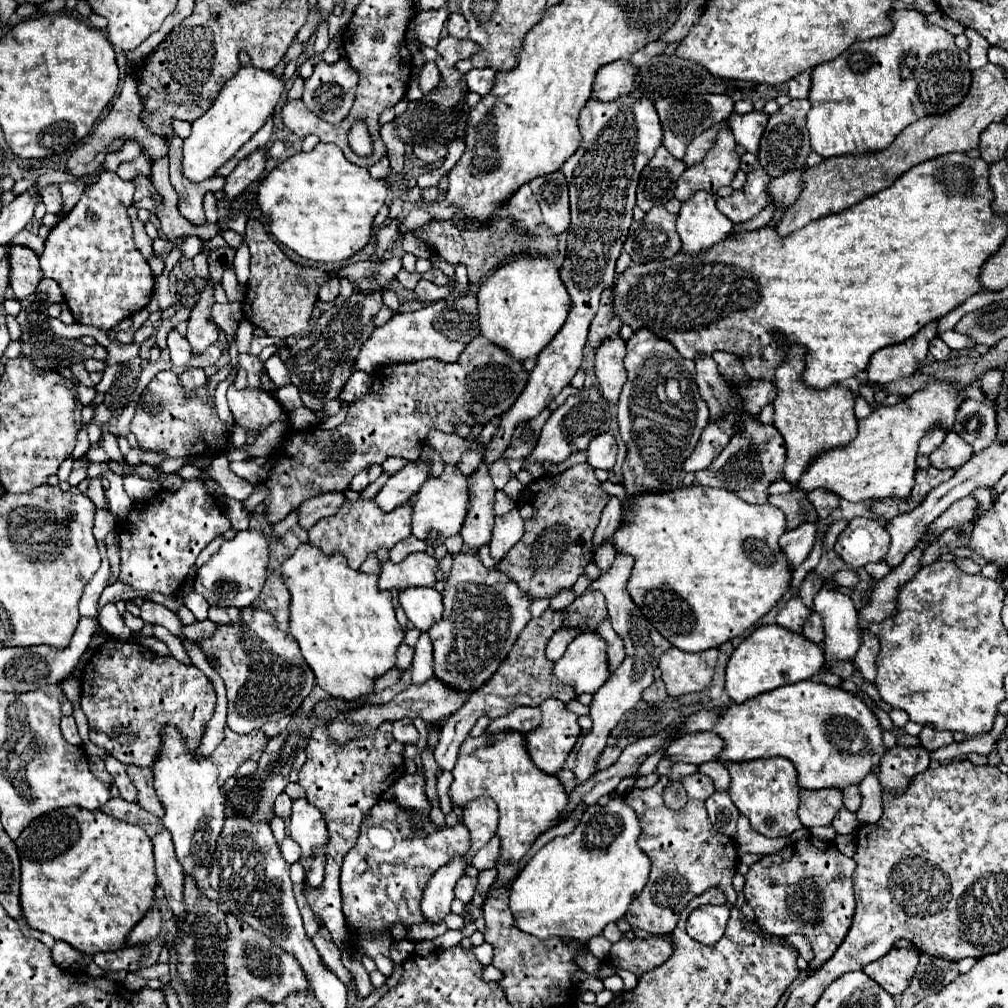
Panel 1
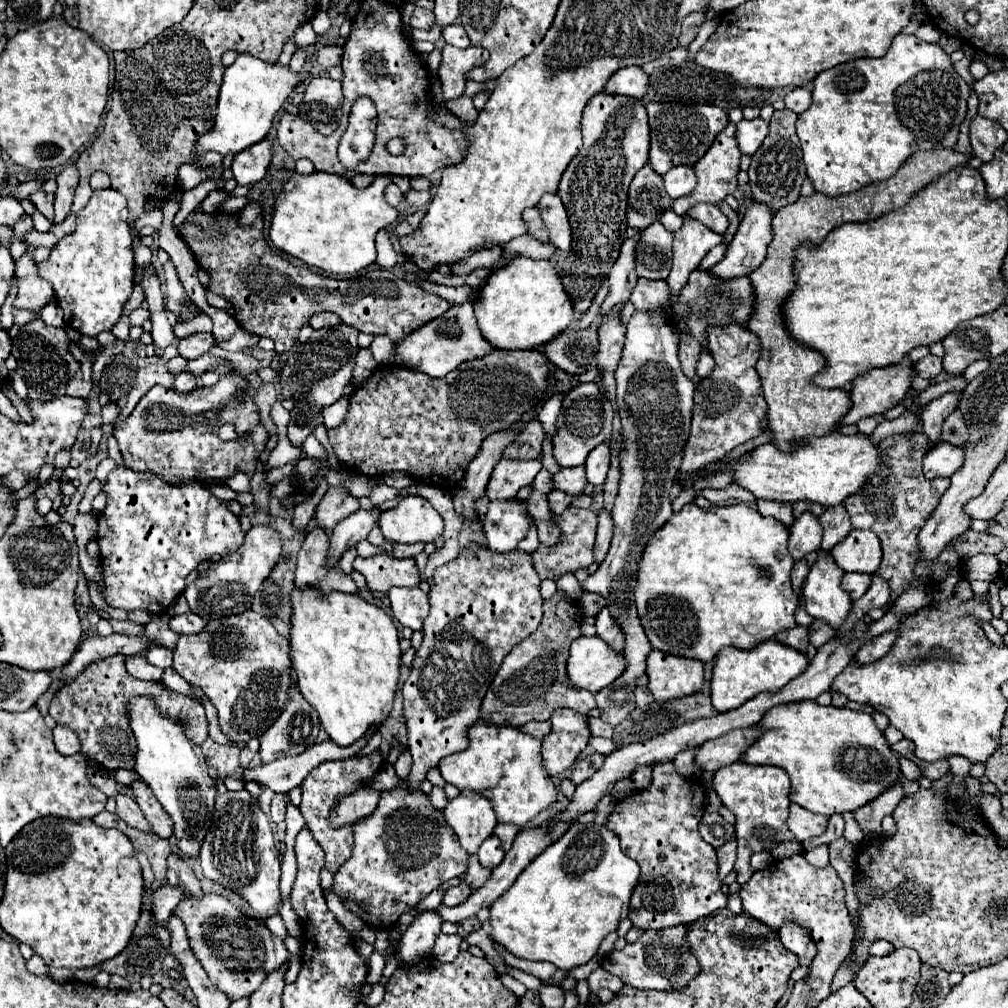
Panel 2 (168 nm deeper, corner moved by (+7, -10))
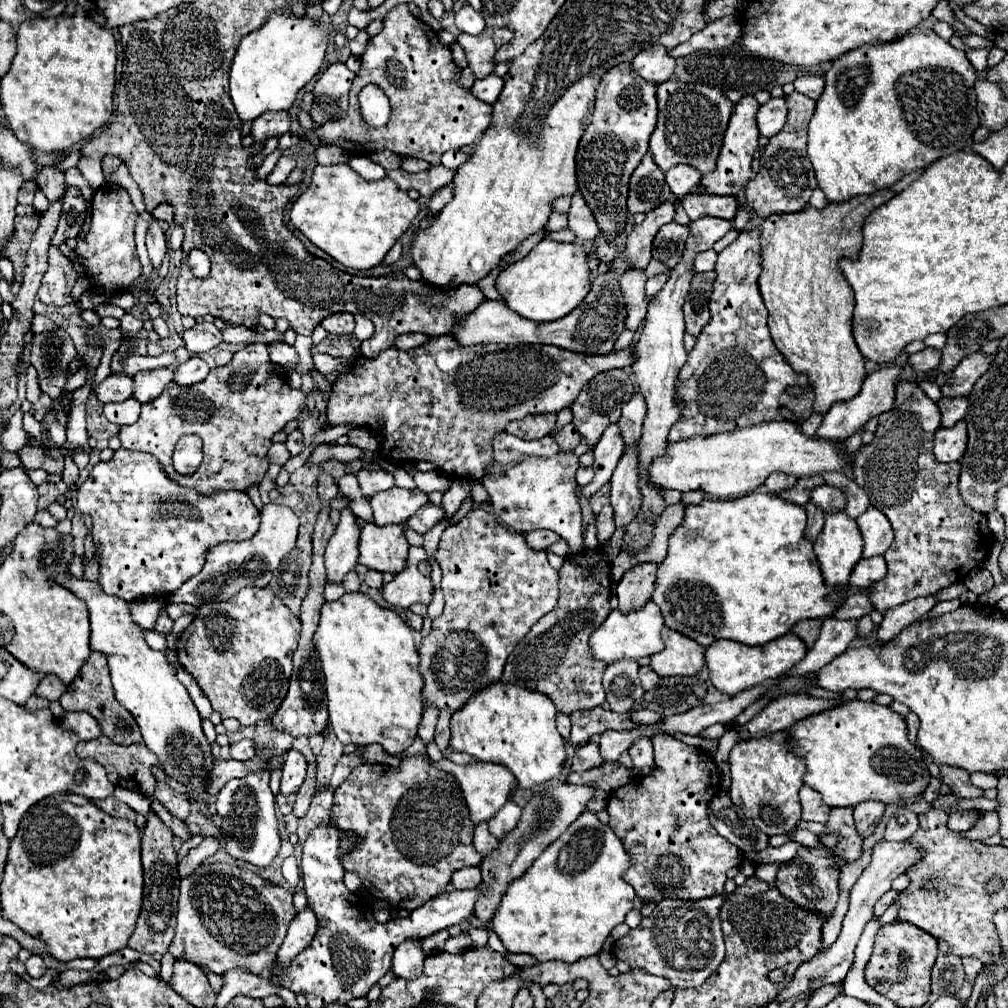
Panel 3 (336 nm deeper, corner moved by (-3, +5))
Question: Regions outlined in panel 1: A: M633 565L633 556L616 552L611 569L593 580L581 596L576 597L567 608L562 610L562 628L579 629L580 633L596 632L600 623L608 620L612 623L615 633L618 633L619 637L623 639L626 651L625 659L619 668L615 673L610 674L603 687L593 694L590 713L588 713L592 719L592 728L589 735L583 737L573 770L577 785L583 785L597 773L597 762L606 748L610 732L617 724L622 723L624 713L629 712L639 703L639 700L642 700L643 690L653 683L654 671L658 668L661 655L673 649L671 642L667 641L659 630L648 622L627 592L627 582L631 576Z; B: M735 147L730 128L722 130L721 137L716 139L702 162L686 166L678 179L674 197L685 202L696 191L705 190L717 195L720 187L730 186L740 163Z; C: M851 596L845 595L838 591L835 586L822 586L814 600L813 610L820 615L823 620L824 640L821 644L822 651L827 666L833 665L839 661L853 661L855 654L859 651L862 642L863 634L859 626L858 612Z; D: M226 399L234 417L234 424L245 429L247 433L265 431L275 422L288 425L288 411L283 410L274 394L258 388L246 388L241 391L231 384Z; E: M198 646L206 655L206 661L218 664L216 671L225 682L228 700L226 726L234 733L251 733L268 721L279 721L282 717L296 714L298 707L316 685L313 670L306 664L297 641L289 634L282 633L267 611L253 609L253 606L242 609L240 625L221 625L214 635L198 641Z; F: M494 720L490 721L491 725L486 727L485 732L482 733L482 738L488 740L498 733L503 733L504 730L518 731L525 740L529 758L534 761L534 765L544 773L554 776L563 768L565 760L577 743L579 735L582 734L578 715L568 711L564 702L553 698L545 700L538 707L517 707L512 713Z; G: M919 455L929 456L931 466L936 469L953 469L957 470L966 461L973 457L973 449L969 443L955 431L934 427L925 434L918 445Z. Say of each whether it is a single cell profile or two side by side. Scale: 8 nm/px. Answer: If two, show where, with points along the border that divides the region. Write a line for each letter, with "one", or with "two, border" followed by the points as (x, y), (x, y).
A: two, border (587, 590), (598, 590), (601, 593), (604, 598), (608, 619)
B: one
C: one
D: one
E: one
F: two, border (539, 706), (541, 713), (540, 722), (534, 728), (522, 734)
G: two, border (947, 432), (939, 444), (929, 456)

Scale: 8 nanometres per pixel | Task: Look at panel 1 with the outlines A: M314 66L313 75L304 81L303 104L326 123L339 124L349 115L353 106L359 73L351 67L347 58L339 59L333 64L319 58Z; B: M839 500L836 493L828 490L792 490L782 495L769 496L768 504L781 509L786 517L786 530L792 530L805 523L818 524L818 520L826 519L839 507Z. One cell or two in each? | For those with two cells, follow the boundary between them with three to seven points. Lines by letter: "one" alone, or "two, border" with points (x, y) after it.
A: one
B: two, border (807, 492), (806, 498), (820, 518)

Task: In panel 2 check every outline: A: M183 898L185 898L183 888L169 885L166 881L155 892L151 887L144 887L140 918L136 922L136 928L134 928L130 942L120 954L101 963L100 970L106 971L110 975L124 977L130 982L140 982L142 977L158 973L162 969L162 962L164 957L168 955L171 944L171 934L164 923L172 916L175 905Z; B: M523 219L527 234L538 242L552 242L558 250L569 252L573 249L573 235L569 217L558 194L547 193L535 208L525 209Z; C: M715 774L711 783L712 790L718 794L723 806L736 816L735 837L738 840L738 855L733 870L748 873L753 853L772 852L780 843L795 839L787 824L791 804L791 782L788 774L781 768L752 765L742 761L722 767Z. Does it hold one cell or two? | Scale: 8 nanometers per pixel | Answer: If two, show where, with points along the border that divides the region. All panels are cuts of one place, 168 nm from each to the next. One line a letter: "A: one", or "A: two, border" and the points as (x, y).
A: two, border (155, 892), (152, 897), (151, 914), (160, 923), (163, 923)
B: two, border (535, 208), (539, 210), (549, 240)
C: one

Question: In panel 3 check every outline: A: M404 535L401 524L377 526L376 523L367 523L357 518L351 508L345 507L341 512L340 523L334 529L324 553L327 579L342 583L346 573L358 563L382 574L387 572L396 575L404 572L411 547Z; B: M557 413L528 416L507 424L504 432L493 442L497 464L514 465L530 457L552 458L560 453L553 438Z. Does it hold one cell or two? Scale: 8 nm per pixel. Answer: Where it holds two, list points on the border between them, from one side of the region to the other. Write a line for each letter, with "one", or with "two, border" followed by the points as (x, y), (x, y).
A: two, border (359, 519), (357, 522), (360, 529), (357, 557), (359, 562)
B: two, border (504, 431), (524, 439), (537, 439), (552, 434)

